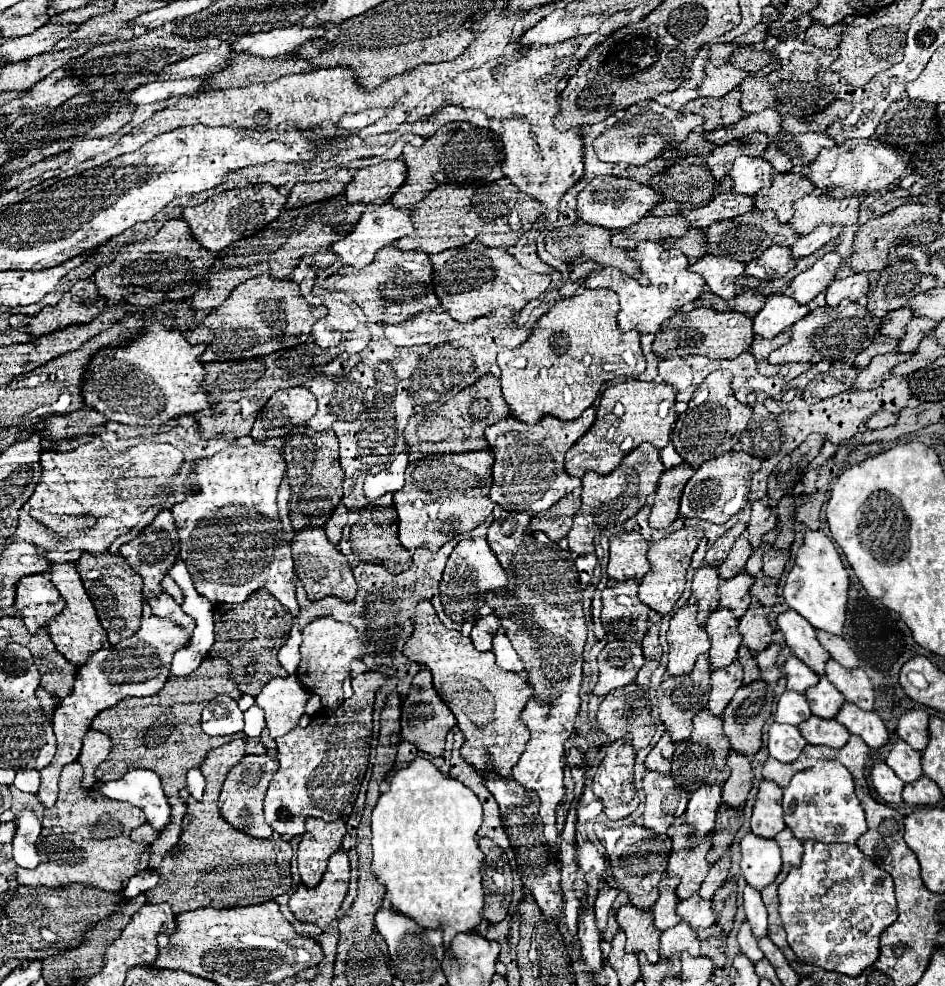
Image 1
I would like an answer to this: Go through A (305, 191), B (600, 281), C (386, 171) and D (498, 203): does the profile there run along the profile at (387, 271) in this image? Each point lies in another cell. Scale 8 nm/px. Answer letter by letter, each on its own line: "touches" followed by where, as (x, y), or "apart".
A: apart
B: apart
C: apart
D: touches (410, 250)

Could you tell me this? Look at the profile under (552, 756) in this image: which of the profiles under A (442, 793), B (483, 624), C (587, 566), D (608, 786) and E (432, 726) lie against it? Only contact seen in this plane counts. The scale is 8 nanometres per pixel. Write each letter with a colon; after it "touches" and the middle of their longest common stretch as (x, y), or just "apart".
A: apart
B: touches (498, 619)
C: touches (577, 572)
D: apart
E: apart

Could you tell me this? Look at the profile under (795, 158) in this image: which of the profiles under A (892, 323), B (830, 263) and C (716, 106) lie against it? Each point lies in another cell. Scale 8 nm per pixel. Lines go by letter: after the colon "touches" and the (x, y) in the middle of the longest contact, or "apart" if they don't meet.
A: apart
B: apart
C: apart

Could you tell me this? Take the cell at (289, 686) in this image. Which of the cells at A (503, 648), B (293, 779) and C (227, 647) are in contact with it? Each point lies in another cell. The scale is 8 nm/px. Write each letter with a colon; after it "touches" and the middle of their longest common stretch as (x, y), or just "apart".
A: apart
B: touches (287, 733)
C: touches (272, 678)

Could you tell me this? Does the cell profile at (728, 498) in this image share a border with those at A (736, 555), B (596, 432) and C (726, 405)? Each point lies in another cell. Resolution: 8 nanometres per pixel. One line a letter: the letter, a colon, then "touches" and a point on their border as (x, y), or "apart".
A: apart
B: apart
C: touches (714, 457)

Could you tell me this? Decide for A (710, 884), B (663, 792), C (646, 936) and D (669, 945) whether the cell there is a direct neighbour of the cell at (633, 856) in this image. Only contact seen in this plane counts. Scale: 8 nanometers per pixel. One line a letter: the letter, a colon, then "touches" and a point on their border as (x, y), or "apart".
A: apart
B: touches (653, 830)
C: touches (638, 907)
D: apart

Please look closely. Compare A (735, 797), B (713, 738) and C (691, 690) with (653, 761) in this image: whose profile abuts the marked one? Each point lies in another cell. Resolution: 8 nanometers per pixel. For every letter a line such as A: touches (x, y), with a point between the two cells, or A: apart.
A: apart
B: touches (672, 757)
C: touches (671, 736)

